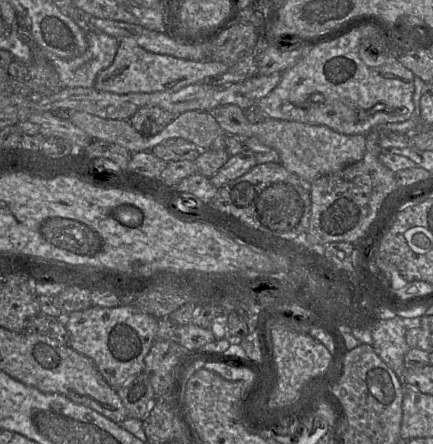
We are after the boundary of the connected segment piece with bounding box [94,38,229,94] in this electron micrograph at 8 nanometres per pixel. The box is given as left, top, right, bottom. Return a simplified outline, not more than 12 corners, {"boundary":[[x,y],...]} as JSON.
{"boundary":[[119,40],[94,88],[175,92],[229,68],[215,60],[154,54]]}

